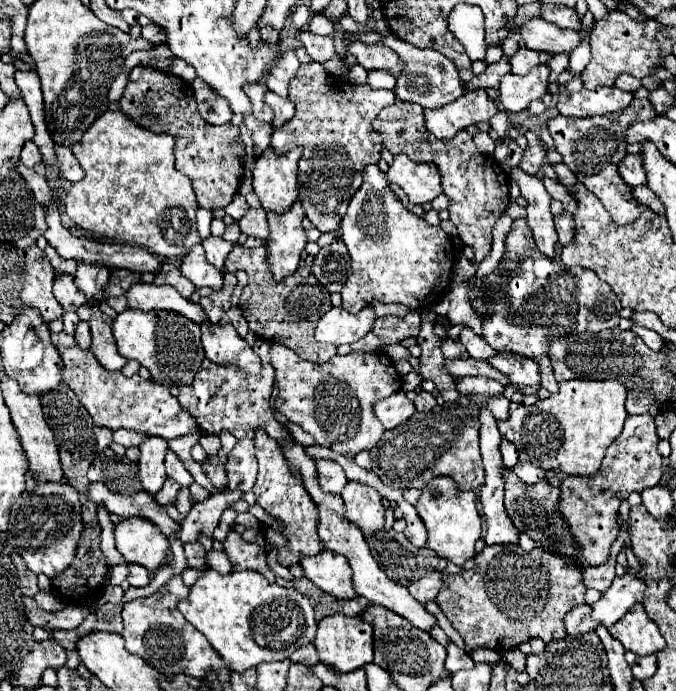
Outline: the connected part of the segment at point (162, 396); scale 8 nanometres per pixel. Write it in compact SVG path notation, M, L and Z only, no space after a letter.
M52 333L52 345L58 349L64 361L64 383L76 393L78 401L88 409L96 425L116 429L132 429L142 435L158 435L164 439L180 437L188 431L196 431L198 423L192 419L170 395L168 387L162 387L156 381L144 381L138 373L126 379L120 371L106 371L92 351L84 351L76 345L72 335Z

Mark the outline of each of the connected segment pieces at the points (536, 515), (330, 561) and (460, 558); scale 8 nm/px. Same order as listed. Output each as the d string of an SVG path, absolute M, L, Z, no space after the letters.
M504 469L504 507L514 527L520 533L526 533L540 549L560 555L562 559L572 559L576 561L576 565L584 567L584 563L578 557L580 545L574 541L574 535L568 529L568 523L558 511L558 503L560 503L560 489L548 485L546 479L534 485L528 485L528 483L522 483L510 469Z
M320 551L314 557L304 557L300 565L304 567L310 581L314 581L322 591L334 595L336 599L358 597L352 587L352 571L348 571L348 561L344 555L334 551Z
M432 479L432 483L422 489L416 511L428 531L426 547L432 549L438 557L444 557L454 565L462 567L468 559L476 555L474 543L482 535L482 519L476 509L474 491L456 491L456 487L452 487L452 479Z

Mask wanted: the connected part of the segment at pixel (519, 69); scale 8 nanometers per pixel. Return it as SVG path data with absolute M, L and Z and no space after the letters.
M520 49L516 55L508 57L508 63L510 63L510 71L516 73L516 75L528 75L528 71L536 65L542 65L550 59L550 55L544 55L544 53L538 53L538 51L532 51L532 49Z

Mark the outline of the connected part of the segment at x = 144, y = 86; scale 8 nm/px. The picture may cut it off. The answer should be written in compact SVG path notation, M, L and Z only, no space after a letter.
M134 67L130 83L126 85L126 91L120 99L120 111L132 117L132 121L136 121L140 127L146 127L154 133L166 131L174 135L176 169L192 181L200 207L222 209L234 199L244 173L240 165L244 145L238 143L240 145L238 151L232 151L230 145L232 141L238 141L240 129L234 127L232 123L226 123L226 127L206 123L198 113L194 91L188 81L152 67Z

